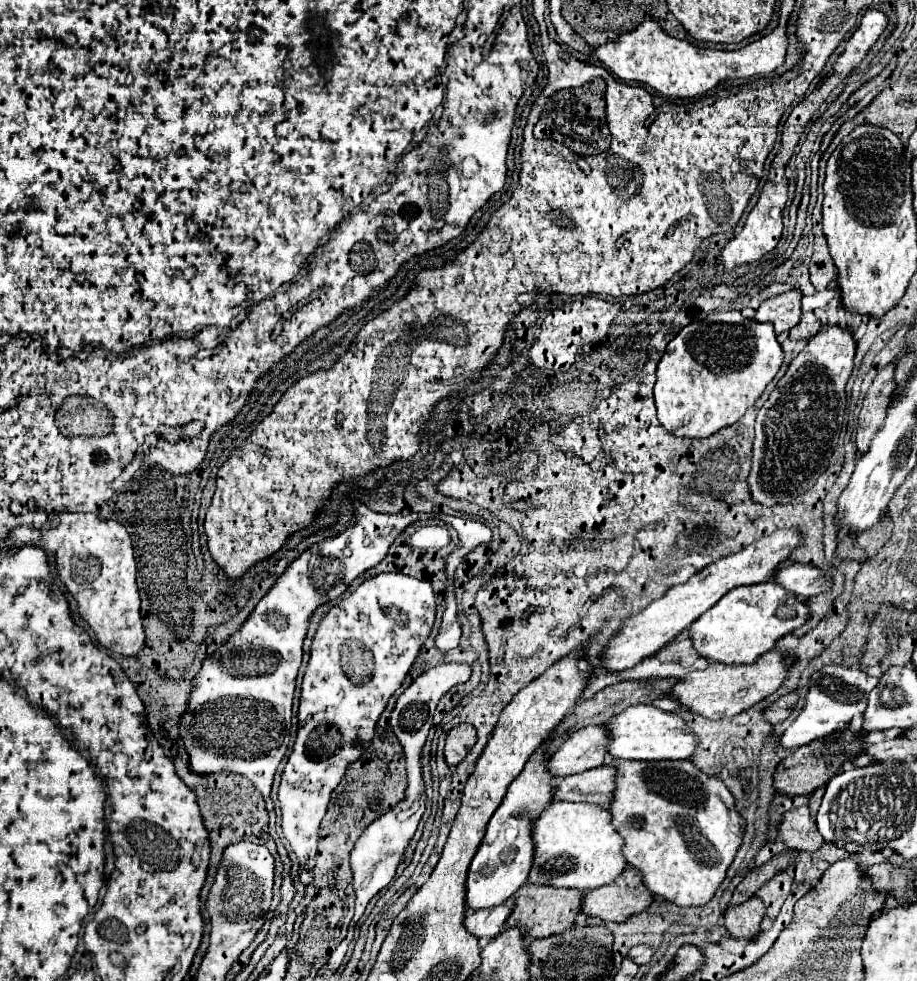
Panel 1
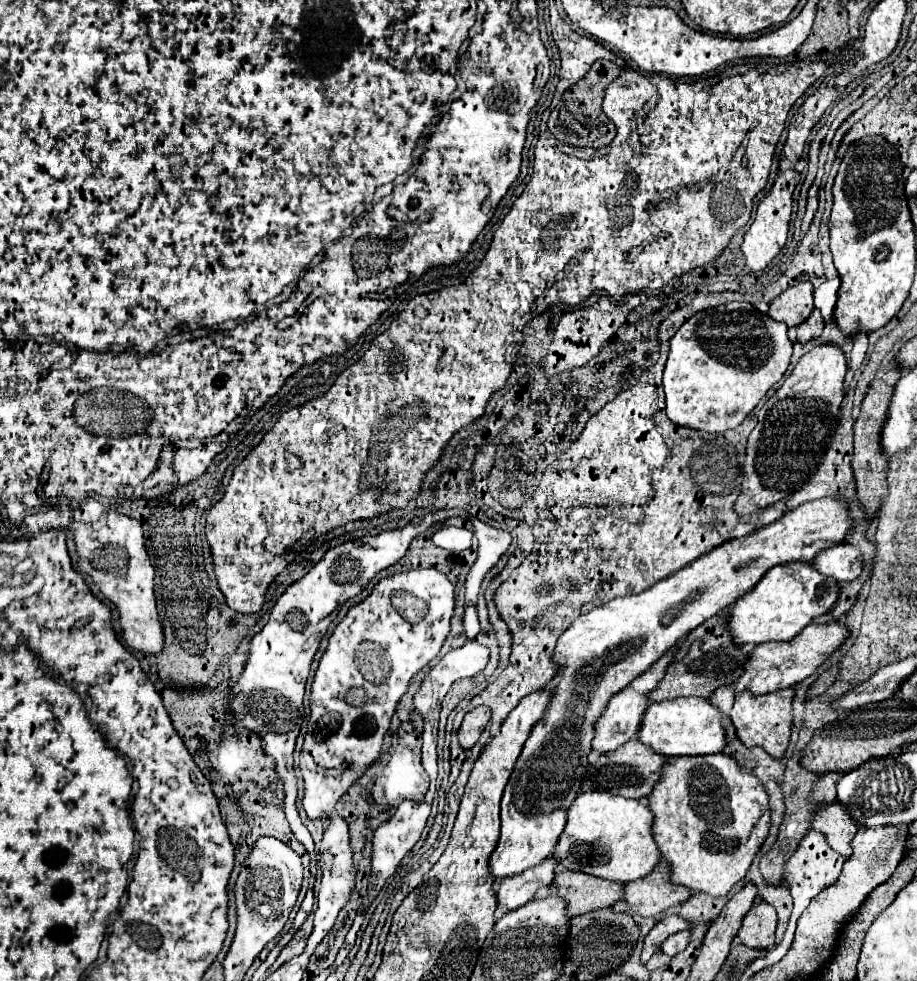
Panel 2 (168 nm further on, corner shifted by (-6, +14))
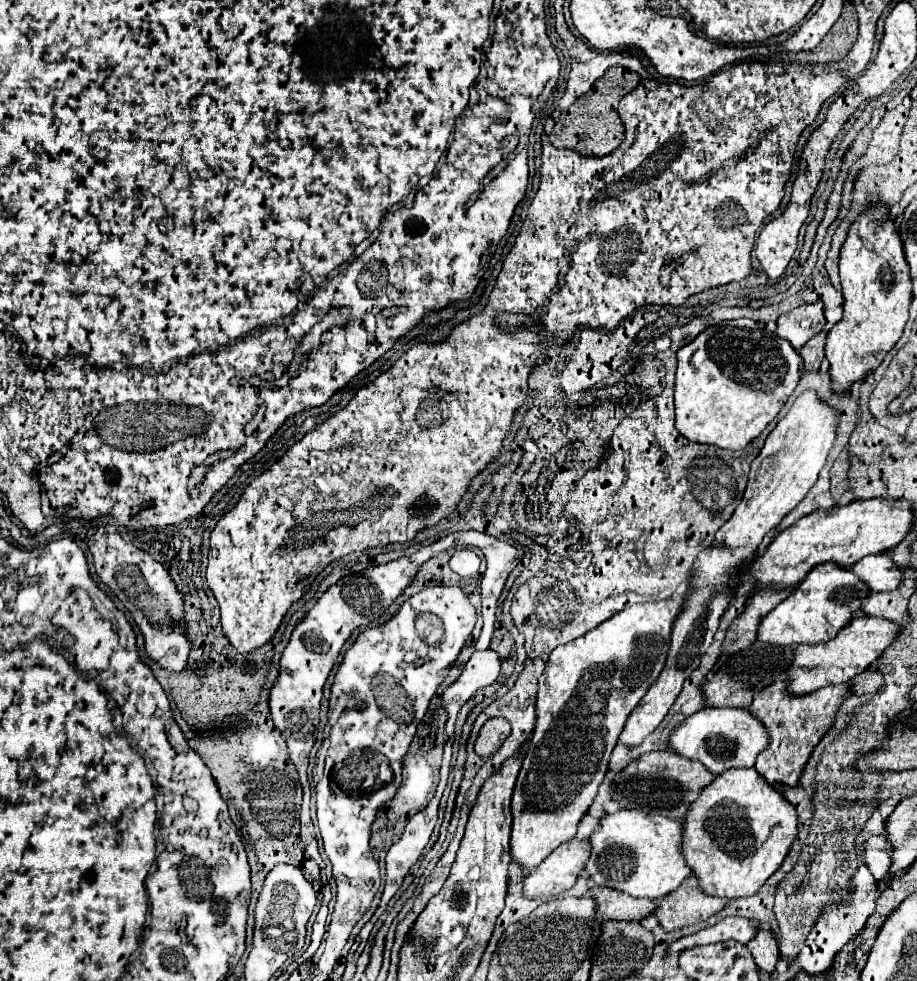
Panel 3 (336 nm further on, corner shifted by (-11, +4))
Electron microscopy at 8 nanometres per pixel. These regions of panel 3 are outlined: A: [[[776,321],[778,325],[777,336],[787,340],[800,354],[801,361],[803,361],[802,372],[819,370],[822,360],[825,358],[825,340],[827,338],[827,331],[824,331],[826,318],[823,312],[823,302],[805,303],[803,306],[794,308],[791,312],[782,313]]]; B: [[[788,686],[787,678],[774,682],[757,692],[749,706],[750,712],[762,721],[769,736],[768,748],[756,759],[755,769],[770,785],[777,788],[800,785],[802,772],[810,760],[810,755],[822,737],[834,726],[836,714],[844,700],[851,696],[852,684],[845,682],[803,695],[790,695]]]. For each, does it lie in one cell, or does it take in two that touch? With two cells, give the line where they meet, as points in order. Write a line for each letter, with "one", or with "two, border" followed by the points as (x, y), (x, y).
A: two, border (823, 331), (816, 333), (798, 350)
B: one

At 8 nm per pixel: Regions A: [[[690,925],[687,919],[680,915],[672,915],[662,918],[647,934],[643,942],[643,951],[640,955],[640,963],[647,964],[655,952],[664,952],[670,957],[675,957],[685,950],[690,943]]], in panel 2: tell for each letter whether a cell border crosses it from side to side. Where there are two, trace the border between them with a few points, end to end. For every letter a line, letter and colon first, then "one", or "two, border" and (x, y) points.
A: two, border (688, 930), (682, 929), (674, 934), (670, 934), (660, 944), (660, 950)

